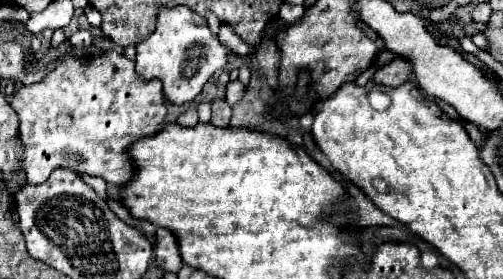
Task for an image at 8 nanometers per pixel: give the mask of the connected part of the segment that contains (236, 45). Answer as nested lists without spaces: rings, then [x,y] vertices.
[[[224,23],[220,25],[220,43],[230,51],[230,53],[234,53],[234,55],[238,55],[238,57],[246,57],[246,55],[250,55],[252,51],[254,51],[254,47],[252,45],[248,45],[246,41],[242,41],[242,39],[238,39],[238,35],[234,35],[232,33],[232,29],[228,29]]]

